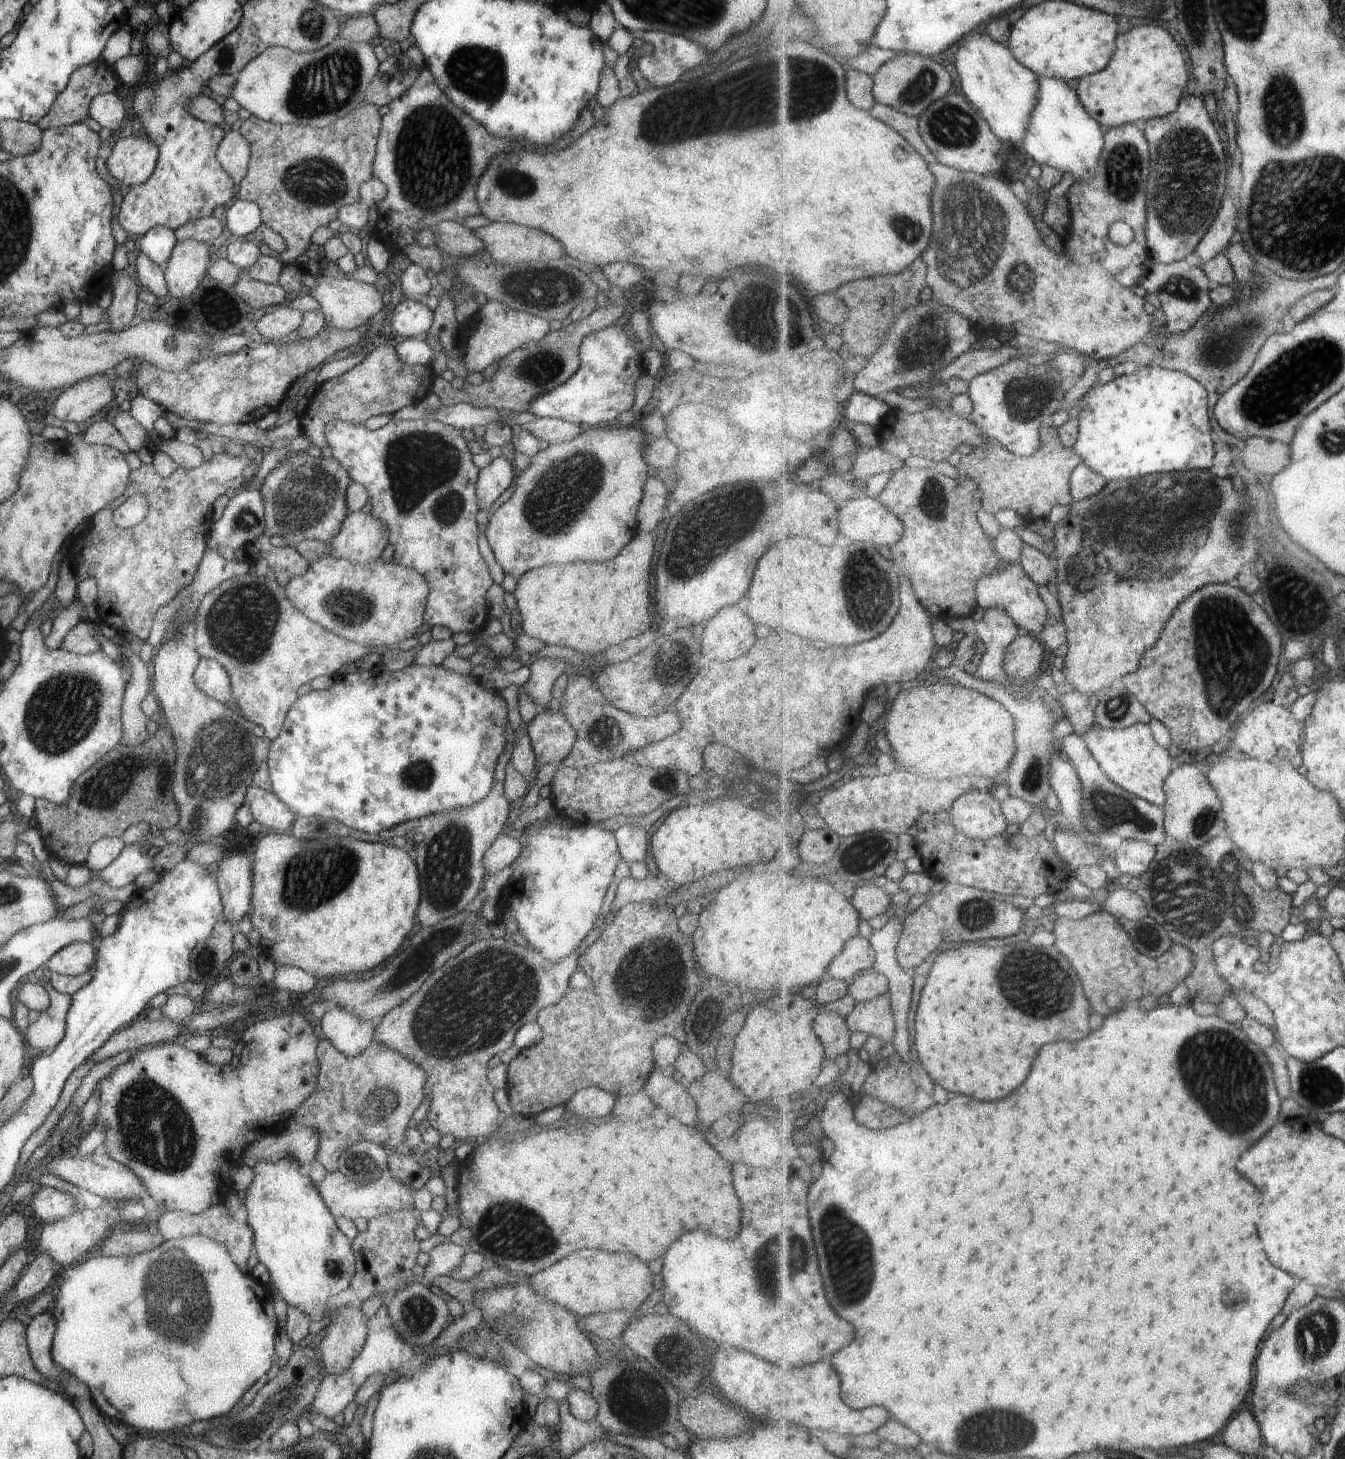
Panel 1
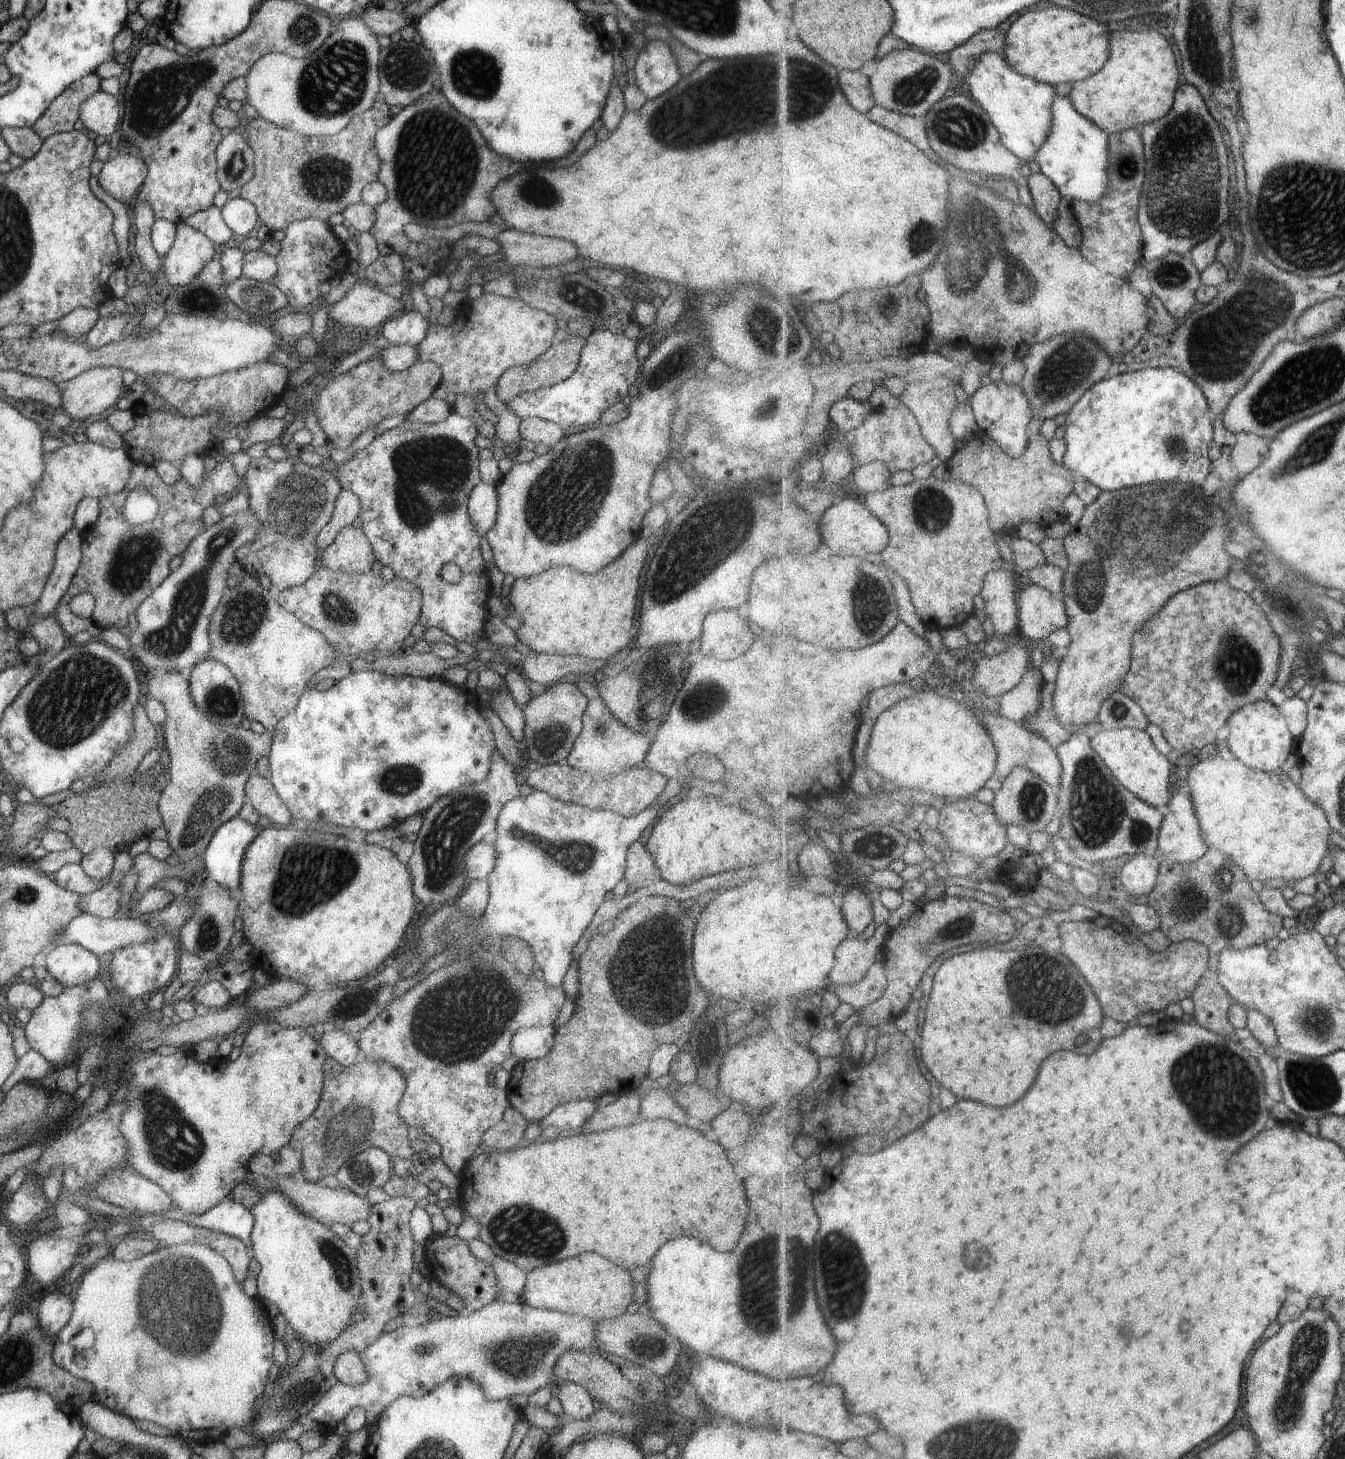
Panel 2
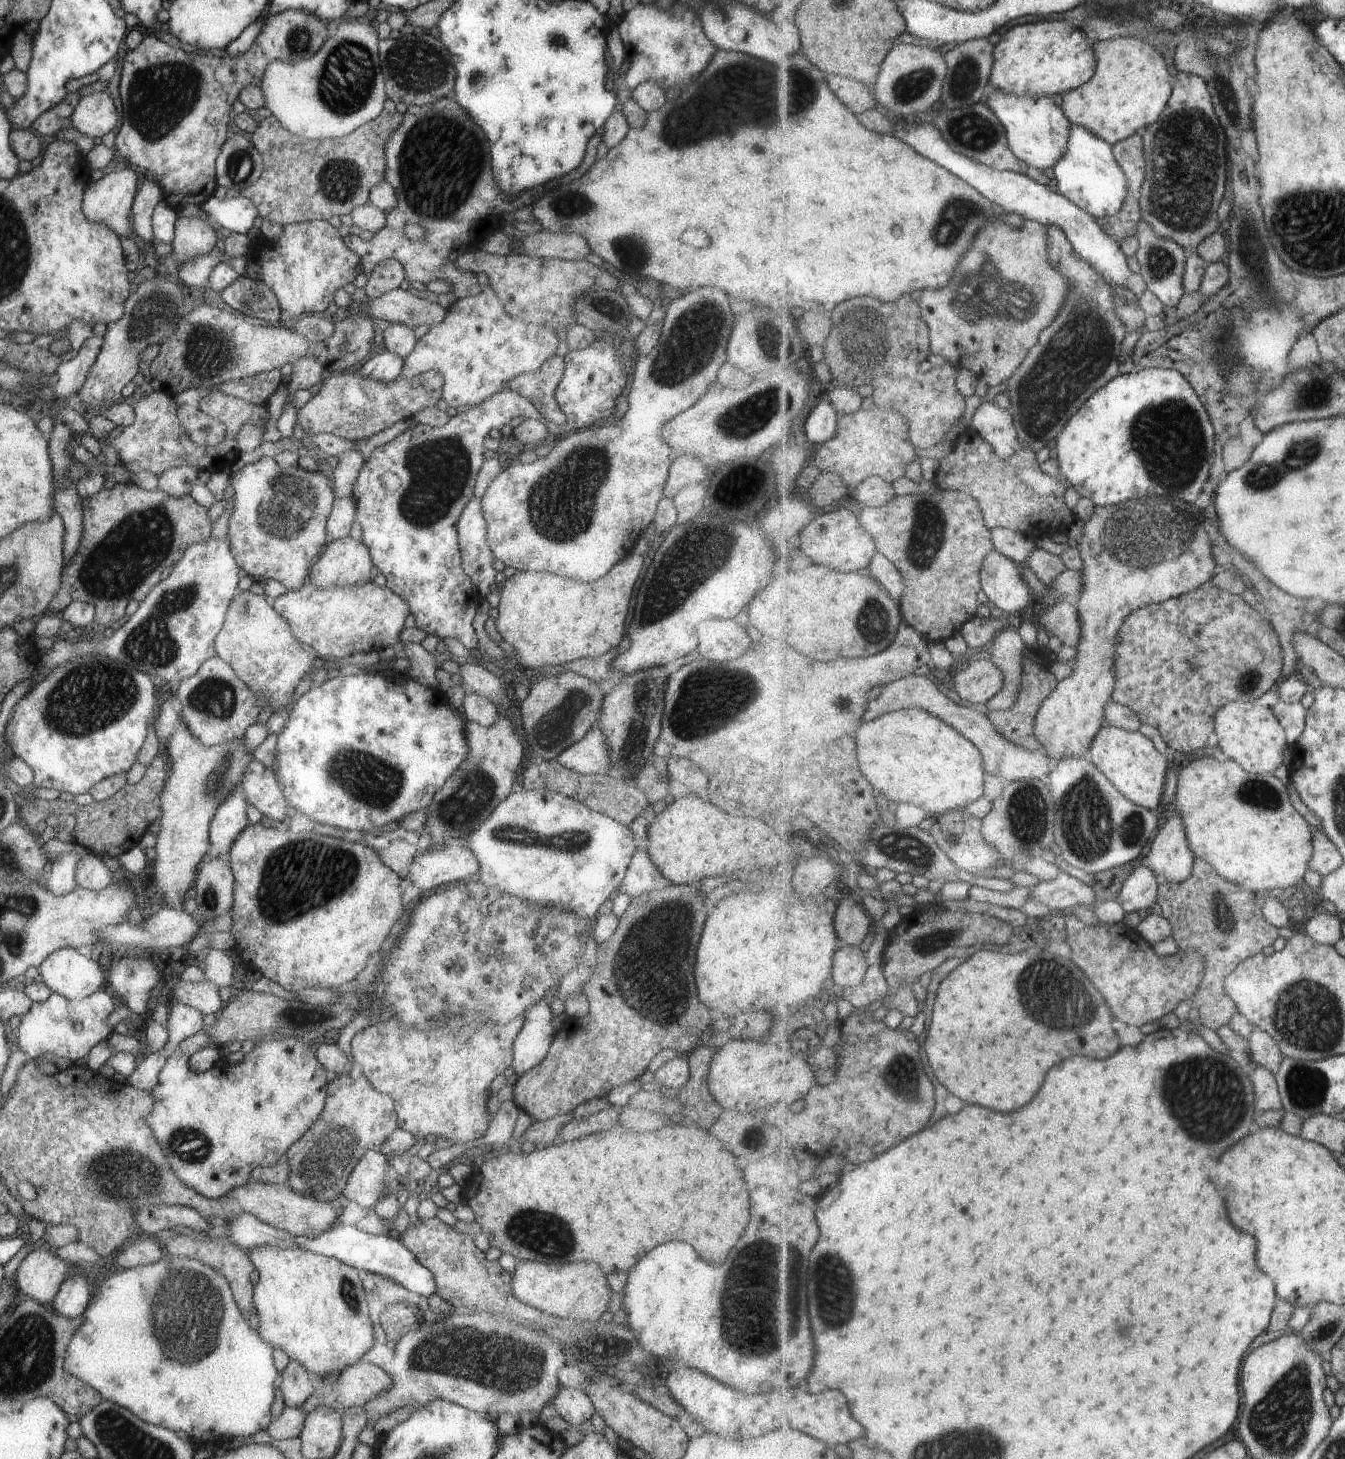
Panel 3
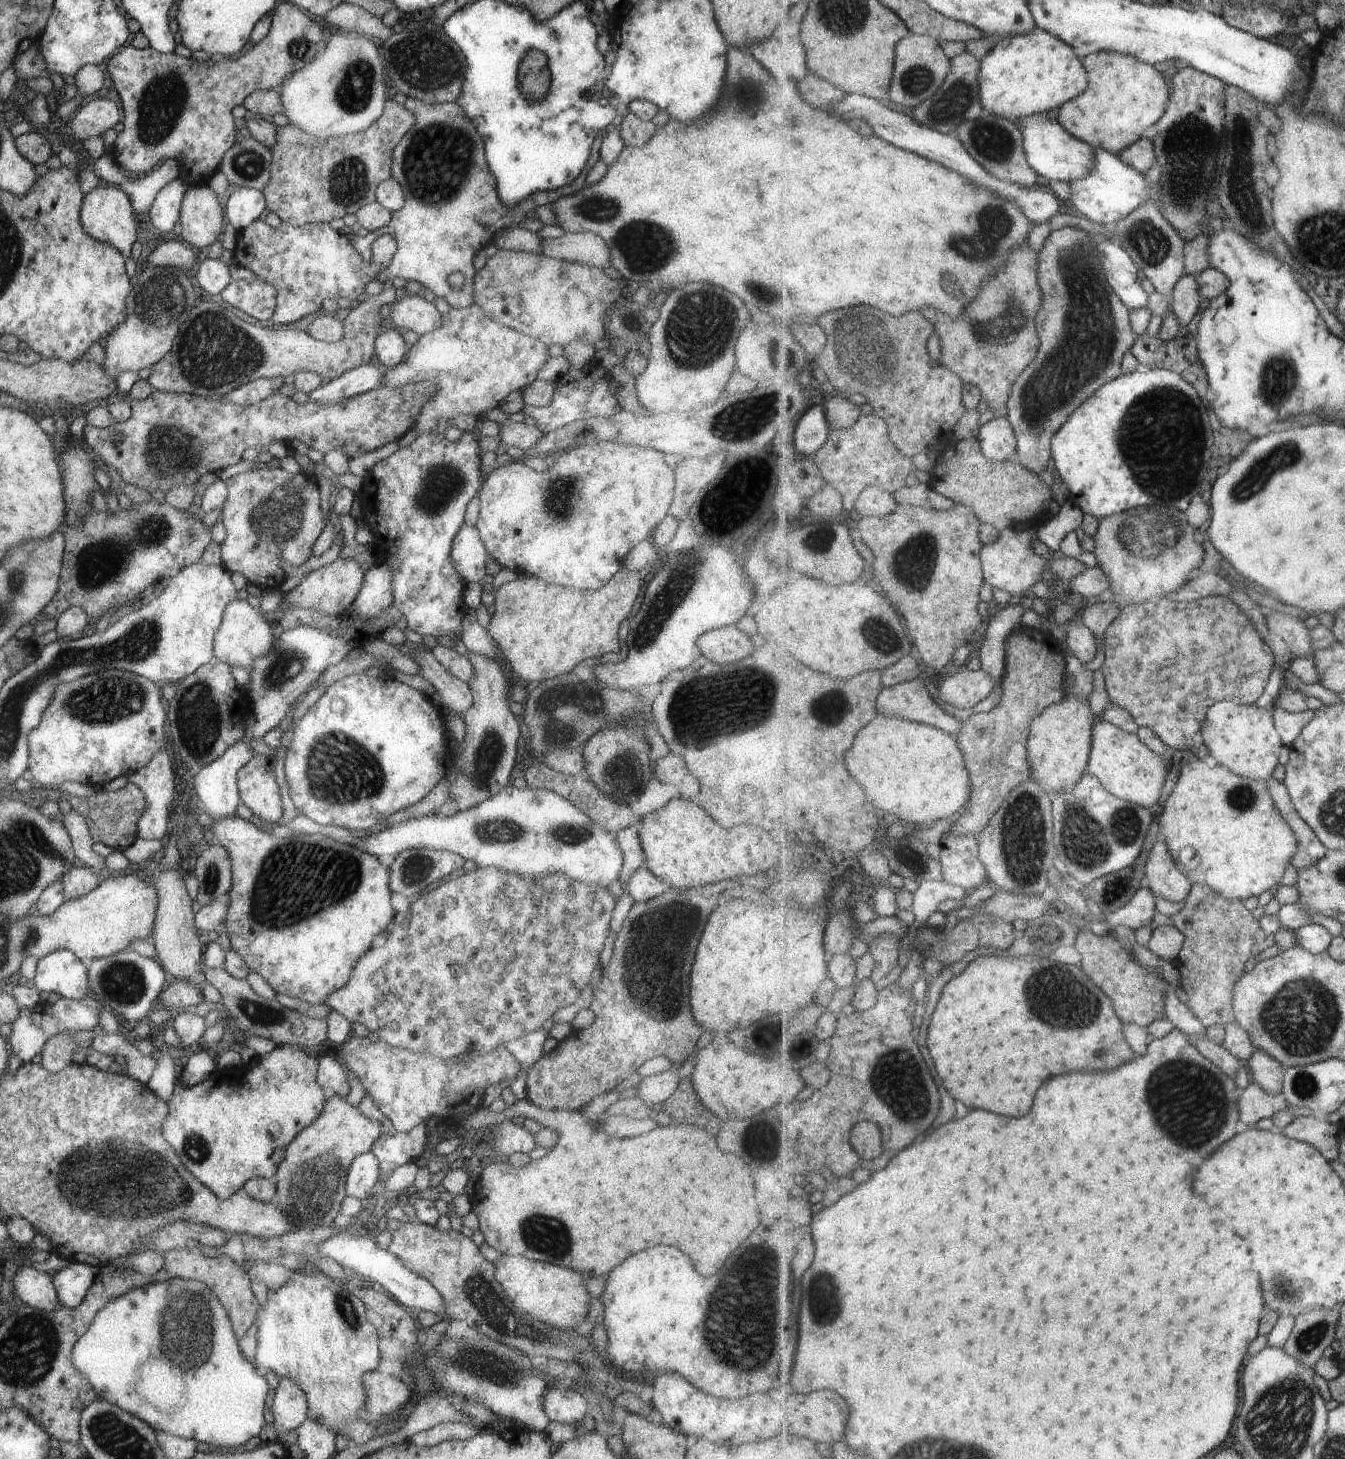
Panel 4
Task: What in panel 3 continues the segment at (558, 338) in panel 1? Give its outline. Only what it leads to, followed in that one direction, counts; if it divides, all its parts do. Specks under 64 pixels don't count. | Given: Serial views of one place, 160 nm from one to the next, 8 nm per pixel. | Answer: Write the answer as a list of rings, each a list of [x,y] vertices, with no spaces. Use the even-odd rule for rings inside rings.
[[[556,354],[547,357],[536,371],[513,376],[505,389],[525,397],[539,407],[540,403],[547,402],[562,377],[565,363],[564,358]]]

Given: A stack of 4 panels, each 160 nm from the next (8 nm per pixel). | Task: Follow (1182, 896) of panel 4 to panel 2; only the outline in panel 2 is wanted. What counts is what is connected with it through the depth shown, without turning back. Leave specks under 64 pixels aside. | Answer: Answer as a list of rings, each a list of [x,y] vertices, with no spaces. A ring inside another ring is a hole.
[[[1178,791],[1171,796],[1165,810],[1165,823],[1160,832],[1157,858],[1182,865],[1199,860],[1210,849],[1201,830],[1203,829],[1192,797],[1189,792],[1179,794]]]

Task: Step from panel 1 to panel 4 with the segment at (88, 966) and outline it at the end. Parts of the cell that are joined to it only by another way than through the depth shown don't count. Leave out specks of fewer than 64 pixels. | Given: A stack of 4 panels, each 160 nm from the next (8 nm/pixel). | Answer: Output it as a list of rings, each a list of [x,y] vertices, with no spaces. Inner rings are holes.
[[[67,949],[54,950],[38,960],[33,986],[74,1001],[89,993],[86,968]]]

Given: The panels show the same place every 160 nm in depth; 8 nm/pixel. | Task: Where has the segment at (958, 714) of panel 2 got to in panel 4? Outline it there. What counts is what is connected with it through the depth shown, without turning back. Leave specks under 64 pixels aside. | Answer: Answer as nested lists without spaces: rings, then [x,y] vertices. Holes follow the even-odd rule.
[[[879,715],[861,729],[861,736],[857,736],[855,746],[845,756],[845,764],[849,764],[849,772],[861,780],[875,808],[893,814],[901,823],[909,826],[931,826],[935,820],[955,818],[960,811],[966,809],[966,804],[972,798],[972,777],[963,749],[956,739],[954,735],[931,725]]]

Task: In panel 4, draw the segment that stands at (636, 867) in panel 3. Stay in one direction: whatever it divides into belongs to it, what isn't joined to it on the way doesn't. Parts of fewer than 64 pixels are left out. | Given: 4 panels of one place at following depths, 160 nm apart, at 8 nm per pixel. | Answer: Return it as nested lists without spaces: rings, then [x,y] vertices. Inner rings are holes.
[[[645,859],[641,862],[641,866],[631,873],[627,881],[627,890],[635,903],[652,899],[665,892],[667,888],[669,888],[668,884],[651,874]]]

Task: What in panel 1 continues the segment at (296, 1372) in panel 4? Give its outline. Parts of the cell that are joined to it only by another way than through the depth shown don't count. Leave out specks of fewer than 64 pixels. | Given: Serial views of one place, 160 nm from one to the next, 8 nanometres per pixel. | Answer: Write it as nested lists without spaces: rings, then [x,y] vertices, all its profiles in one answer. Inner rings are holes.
[[[289,1157],[274,1163],[256,1162],[253,1166],[254,1177],[244,1192],[242,1200],[243,1218],[253,1233],[253,1246],[256,1258],[268,1270],[267,1288],[275,1291],[289,1307],[303,1314],[323,1312],[331,1308],[327,1302],[329,1296],[350,1286],[354,1271],[354,1256],[350,1241],[336,1225],[336,1218],[326,1208],[311,1179],[298,1172],[300,1165]]]

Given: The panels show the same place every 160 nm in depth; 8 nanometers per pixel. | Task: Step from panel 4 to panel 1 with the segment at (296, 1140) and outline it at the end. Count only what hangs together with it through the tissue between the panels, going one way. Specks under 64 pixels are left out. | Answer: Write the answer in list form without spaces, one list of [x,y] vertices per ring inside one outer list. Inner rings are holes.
[[[324,1038],[319,1040],[316,1046],[316,1055],[319,1062],[316,1087],[311,1096],[306,1098],[291,1116],[298,1125],[311,1127],[318,1132],[314,1160],[328,1173],[336,1170],[339,1155],[357,1140],[375,1143],[388,1152],[403,1148],[406,1122],[413,1110],[419,1106],[421,1099],[425,1098],[422,1090],[426,1072],[420,1066],[374,1040],[357,1056],[346,1057]]]

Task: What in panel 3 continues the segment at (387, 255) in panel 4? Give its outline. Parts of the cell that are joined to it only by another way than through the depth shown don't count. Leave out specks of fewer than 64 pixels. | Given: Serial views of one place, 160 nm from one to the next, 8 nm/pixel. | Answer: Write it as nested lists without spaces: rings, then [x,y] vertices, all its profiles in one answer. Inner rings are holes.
[[[313,220],[283,225],[283,232],[279,238],[268,241],[264,237],[252,242],[252,250],[246,255],[257,260],[261,268],[261,281],[277,296],[279,302],[279,324],[282,325],[289,318],[299,314],[315,314],[326,312],[327,305],[333,299],[335,290],[351,289],[353,279],[362,273],[361,260],[352,252],[346,239],[342,239],[329,222]]]

